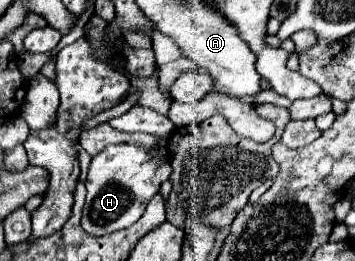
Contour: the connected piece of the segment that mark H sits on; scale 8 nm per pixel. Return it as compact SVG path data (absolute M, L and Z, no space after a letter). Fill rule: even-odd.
M112 144L92 158L86 178L86 204L82 212L82 228L92 236L106 236L128 228L140 220L148 202L160 190L160 184L170 178L168 162L152 162L148 152L134 144Z

